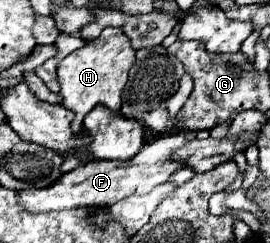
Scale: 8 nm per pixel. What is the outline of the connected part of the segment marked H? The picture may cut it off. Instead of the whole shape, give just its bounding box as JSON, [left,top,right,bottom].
[57,29,135,133]

